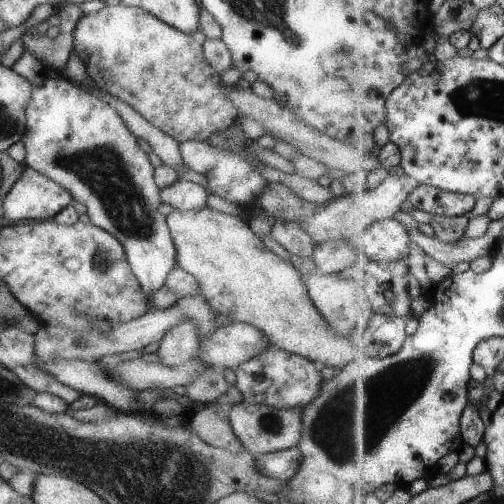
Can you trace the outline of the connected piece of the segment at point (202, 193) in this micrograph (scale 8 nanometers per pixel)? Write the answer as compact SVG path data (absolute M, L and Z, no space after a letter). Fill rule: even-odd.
M179 178L174 184L159 189L159 197L162 203L175 209L195 211L207 206L209 194L202 185Z

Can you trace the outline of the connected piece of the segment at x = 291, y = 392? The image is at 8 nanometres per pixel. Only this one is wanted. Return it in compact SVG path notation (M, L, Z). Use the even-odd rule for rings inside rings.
M276 348L235 366L233 371L236 374L235 385L250 404L268 405L277 409L302 409L302 412L319 396L324 380L318 364Z

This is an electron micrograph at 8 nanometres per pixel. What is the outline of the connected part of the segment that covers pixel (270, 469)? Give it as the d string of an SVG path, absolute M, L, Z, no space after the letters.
M297 446L259 454L255 457L257 469L262 474L277 478L285 483L298 472L302 460L301 452Z

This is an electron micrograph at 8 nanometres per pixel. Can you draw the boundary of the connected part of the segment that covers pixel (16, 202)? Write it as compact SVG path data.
M25 166L20 178L14 183L13 188L2 200L2 223L45 221L53 219L66 206L74 205L74 197L64 190L57 182L46 178L36 170Z

